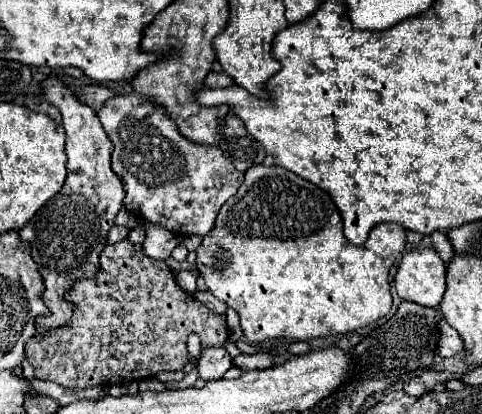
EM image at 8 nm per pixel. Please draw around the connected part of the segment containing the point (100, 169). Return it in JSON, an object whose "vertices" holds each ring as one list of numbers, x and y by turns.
{"vertices":[[49,76,43,82,43,90,47,90,47,100,57,106,63,116,63,128,67,134,65,152,69,162,63,188,25,224,25,228,21,228,21,240,31,244,31,256,43,276,43,302,51,312,49,316,37,318,39,336,71,320,73,306,63,296,77,280,91,278,99,272,99,254,107,244,107,232,115,224,113,220,123,208,125,198,121,180,111,170,113,144,101,128,97,114,89,106,79,104,75,94,55,76]]}

